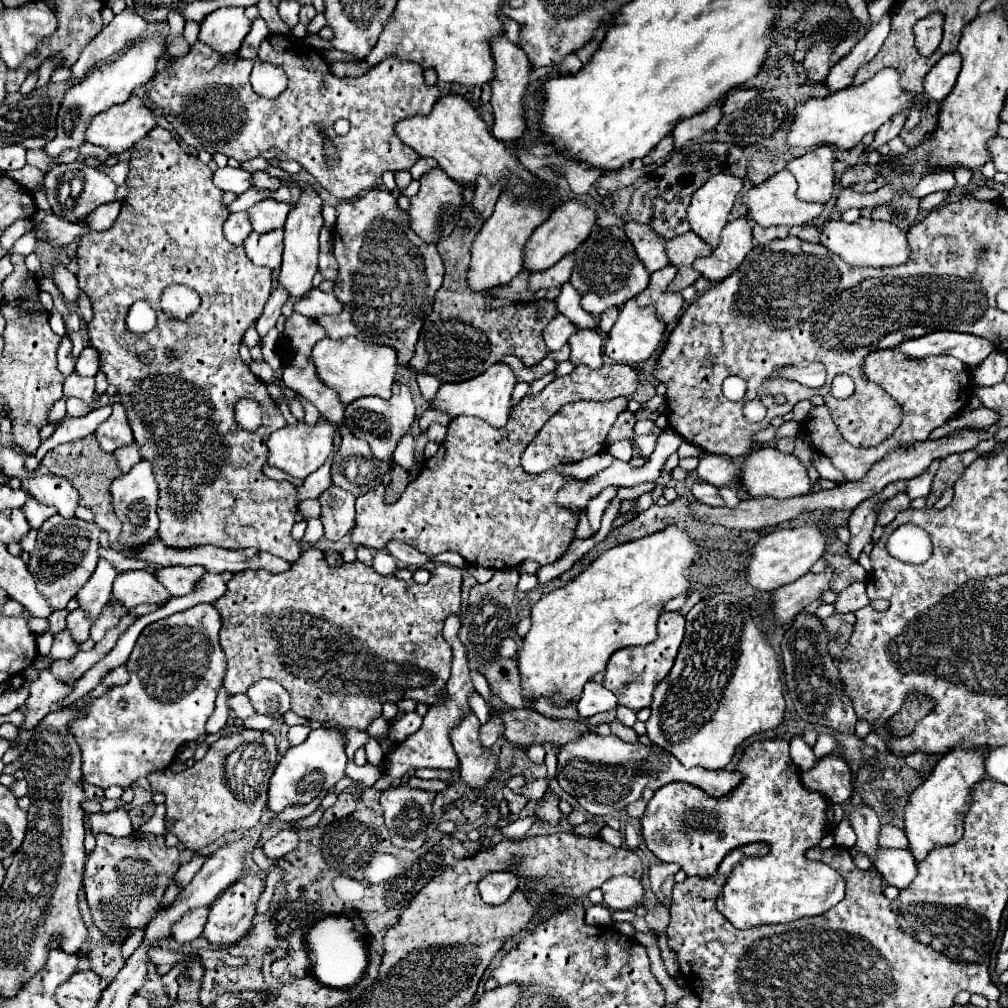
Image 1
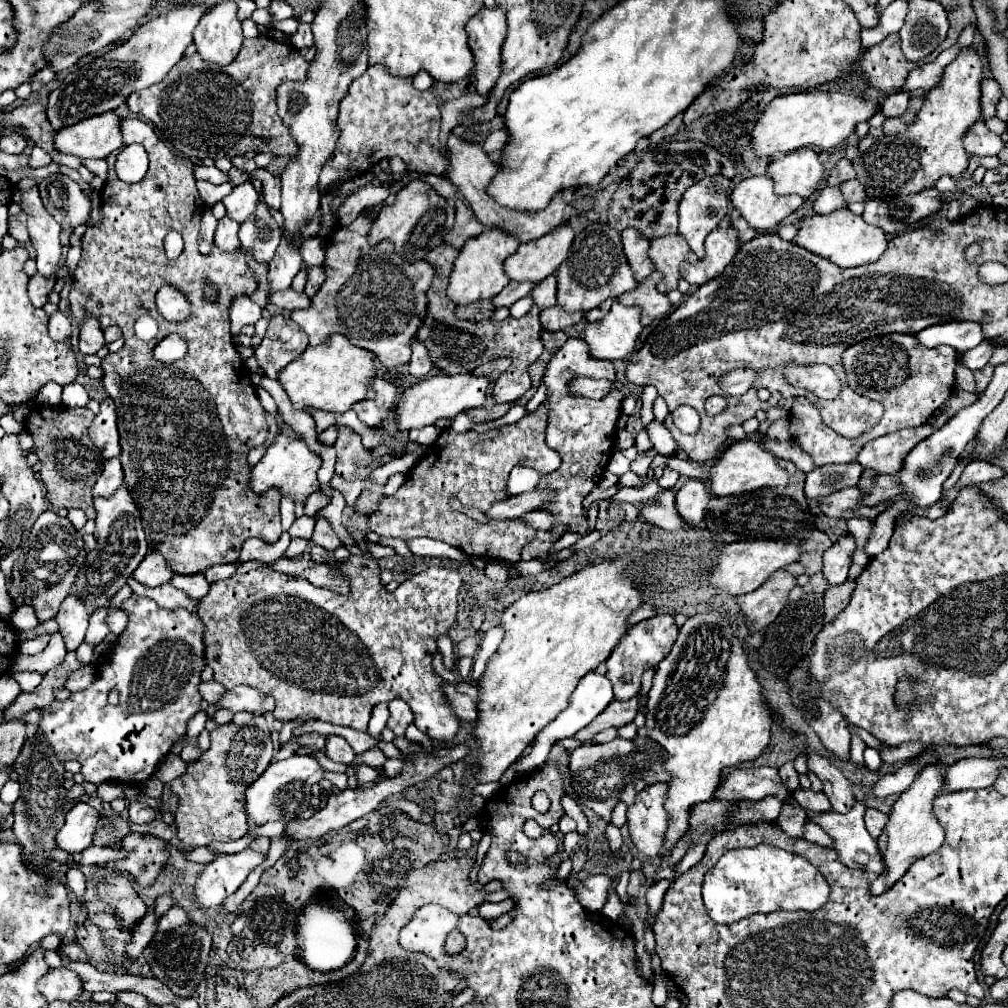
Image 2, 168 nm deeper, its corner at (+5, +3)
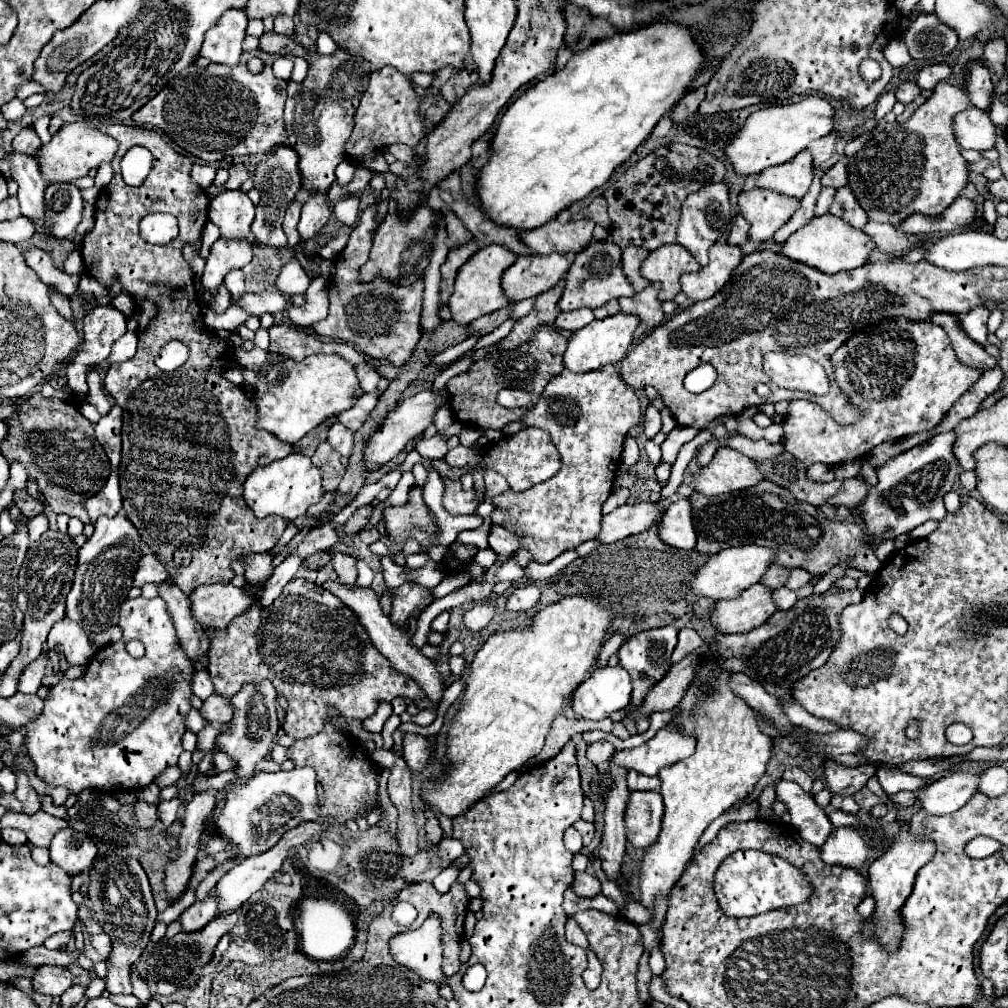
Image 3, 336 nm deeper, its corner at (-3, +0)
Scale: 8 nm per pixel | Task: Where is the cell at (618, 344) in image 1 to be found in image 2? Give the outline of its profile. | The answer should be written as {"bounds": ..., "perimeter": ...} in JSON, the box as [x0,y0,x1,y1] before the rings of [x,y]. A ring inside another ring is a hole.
{"bounds":[582,299,642,361],"perimeter":[[[616,299],[604,319],[598,323],[586,323],[582,337],[588,341],[592,357],[614,361],[630,357],[636,351],[642,329],[640,309],[626,307]]]}

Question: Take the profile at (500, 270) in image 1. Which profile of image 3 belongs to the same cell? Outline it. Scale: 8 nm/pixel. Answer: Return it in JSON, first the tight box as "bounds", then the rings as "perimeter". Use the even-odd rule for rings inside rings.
{"bounds":[448,244,518,324],"perimeter":[[[490,244],[490,246],[484,246],[480,248],[460,270],[458,270],[458,276],[456,276],[456,282],[454,282],[454,294],[448,302],[448,308],[452,312],[452,320],[456,324],[470,324],[472,320],[484,316],[484,314],[490,314],[490,312],[496,312],[500,308],[506,308],[508,302],[506,302],[506,294],[502,294],[502,286],[500,286],[500,278],[504,274],[504,270],[508,266],[514,264],[518,256],[512,254],[510,250],[506,250],[504,246],[498,246],[498,244]]]}

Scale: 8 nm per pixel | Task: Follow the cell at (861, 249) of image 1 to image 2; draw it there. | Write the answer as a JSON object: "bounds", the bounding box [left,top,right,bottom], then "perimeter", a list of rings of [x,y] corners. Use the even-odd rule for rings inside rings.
{"bounds":[794,209,888,267],"perimeter":[[[838,209],[830,215],[814,215],[802,219],[794,243],[816,255],[824,255],[838,267],[858,267],[876,263],[888,247],[888,237],[880,227],[866,223],[860,215],[854,215],[848,209]]]}

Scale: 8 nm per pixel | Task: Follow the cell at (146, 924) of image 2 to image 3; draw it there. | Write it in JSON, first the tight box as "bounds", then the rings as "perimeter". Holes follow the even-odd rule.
{"bounds":[132,972,152,1006],"perimeter":[[[132,972],[132,996],[136,996],[142,1006],[148,1006],[150,998],[152,998],[148,984],[136,972]]]}

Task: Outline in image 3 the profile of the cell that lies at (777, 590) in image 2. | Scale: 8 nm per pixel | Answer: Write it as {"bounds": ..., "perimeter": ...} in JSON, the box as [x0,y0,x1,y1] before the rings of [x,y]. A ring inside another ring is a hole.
{"bounds":[710,584,776,634],"perimeter":[[[754,584],[732,600],[716,600],[710,614],[712,626],[722,634],[744,634],[762,626],[776,612],[770,592],[762,584]]]}

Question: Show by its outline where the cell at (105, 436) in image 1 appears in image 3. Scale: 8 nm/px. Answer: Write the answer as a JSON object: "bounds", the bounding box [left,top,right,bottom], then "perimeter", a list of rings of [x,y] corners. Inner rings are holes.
{"bounds":[96,406,122,468],"perimeter":[[[112,406],[112,410],[100,418],[96,424],[96,440],[102,444],[102,448],[108,454],[110,464],[116,468],[120,464],[120,428],[122,428],[122,408]]]}

